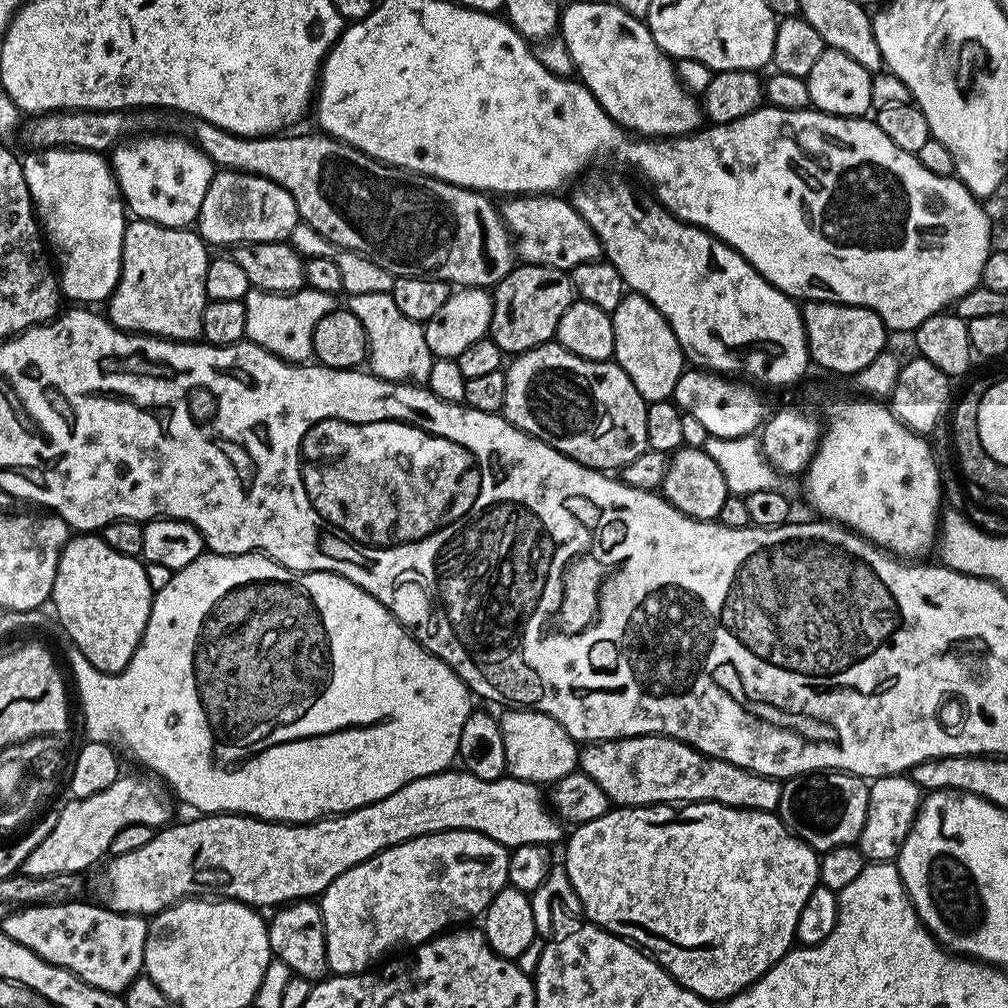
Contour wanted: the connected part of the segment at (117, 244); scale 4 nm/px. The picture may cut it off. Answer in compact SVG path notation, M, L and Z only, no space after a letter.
M41 148L32 150L23 157L24 177L26 186L30 190L32 207L36 213L37 221L42 229L43 239L54 257L55 267L58 269L58 279L60 291L65 297L68 296L72 302L79 302L84 306L96 306L96 303L107 301L112 291L116 288L116 283L120 277L120 267L122 266L122 238L124 237L124 226L126 223L126 205L124 197L120 195L120 188L116 185L116 177L113 176L109 161L99 152L83 152L77 148Z

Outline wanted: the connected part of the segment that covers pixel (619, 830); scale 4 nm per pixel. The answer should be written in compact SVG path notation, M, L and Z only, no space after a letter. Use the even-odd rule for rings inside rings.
M684 802L679 806L672 804L654 804L651 806L616 806L609 810L606 814L602 814L602 818L594 818L594 822L586 822L585 824L577 824L571 829L570 835L567 837L564 848L564 861L562 867L570 886L574 890L574 894L578 894L580 906L583 915L588 915L593 925L598 928L603 928L605 932L612 932L615 936L620 936L622 939L629 941L639 946L643 951L649 953L653 960L664 969L665 972L678 981L681 986L688 988L694 994L698 994L703 1000L709 1002L719 1002L728 1000L732 996L737 996L743 988L748 988L760 976L765 976L771 968L775 966L780 959L793 947L796 940L796 927L798 926L798 914L802 914L802 906L806 906L806 898L810 898L810 894L818 887L820 878L820 856L813 850L809 844L804 844L797 836L793 836L789 832L787 826L780 821L779 815L776 812L755 812L749 808L732 808L728 804L713 804L711 802Z

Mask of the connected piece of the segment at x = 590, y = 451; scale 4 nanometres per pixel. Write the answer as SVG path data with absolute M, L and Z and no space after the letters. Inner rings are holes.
M549 342L513 355L507 361L504 378L504 419L509 420L515 428L546 442L563 456L569 456L588 468L619 470L634 462L638 454L649 449L646 438L646 410L649 401L644 400L642 394L638 394L626 370L622 370L620 365L612 360L587 360L566 350L558 342Z

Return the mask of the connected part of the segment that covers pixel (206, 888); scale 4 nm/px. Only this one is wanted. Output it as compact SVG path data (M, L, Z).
M445 770L418 778L373 804L307 824L281 824L239 814L200 814L195 817L197 820L188 820L185 824L172 822L153 831L150 842L138 850L130 850L130 854L112 856L103 865L102 904L112 912L145 918L189 898L227 898L257 910L272 910L301 898L319 897L339 875L359 863L387 848L435 832L477 832L509 850L531 844L556 846L565 835L565 825L550 807L545 793L543 796L540 792L543 792L541 785L516 780L507 774L501 780L483 780L463 770Z

